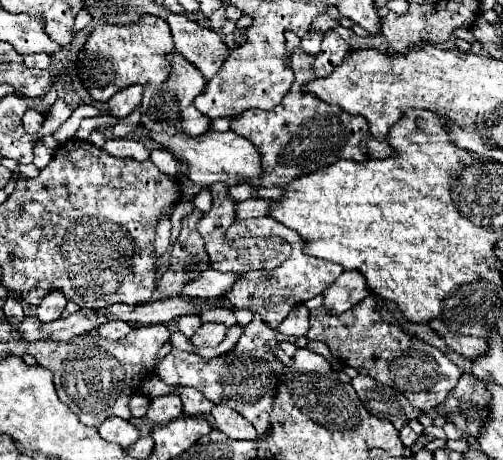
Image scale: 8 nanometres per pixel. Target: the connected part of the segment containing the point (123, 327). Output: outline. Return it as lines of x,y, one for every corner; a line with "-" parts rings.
108,321
106,325
98,327
98,337
104,339
122,339
130,333
130,325
126,321

